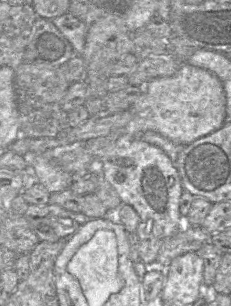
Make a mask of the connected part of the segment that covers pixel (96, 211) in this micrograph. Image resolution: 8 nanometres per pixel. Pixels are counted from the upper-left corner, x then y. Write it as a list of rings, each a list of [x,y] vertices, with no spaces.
[[[69,188],[52,193],[48,204],[55,204],[68,211],[82,213],[90,219],[104,218],[108,211],[94,193],[77,195]]]

